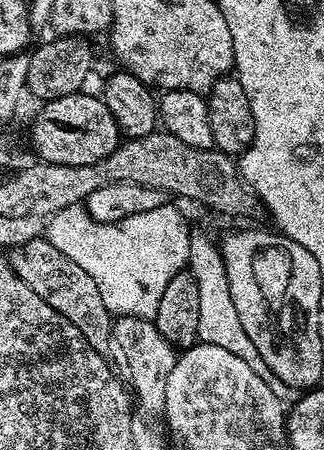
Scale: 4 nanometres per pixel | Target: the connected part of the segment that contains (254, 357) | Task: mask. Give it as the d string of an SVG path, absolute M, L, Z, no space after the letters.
M201 231L188 236L185 256L189 261L188 272L195 276L199 290L199 337L198 340L204 345L222 347L231 354L236 355L243 362L247 363L251 371L259 375L267 387L280 392L284 386L284 381L275 376L267 363L263 362L263 357L255 348L255 343L248 338L243 330L243 323L239 322L236 308L231 301L231 289L228 286L225 261L221 256L218 244L214 243Z

